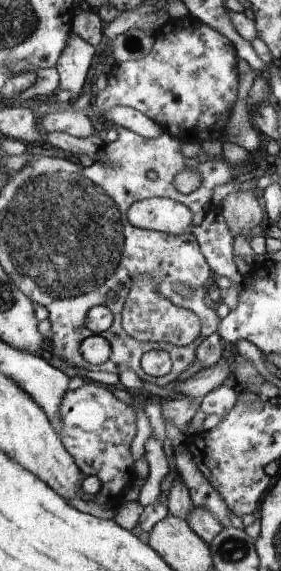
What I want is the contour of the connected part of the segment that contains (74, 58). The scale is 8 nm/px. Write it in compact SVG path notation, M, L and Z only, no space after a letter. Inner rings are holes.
M72 31L67 47L55 65L60 73L59 90L69 90L73 98L79 96L87 83L95 56L95 46Z

